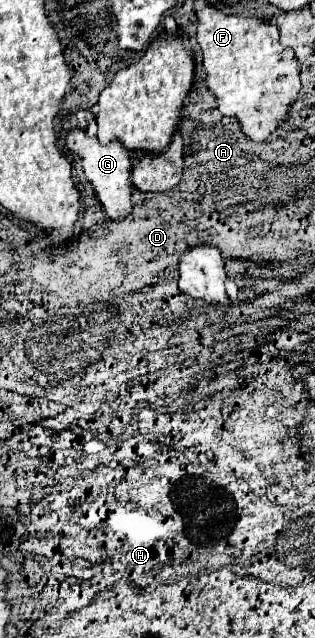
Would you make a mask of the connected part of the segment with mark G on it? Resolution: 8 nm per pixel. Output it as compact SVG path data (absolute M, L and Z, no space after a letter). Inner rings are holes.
M70 128L66 134L66 148L72 150L82 158L82 168L88 178L88 182L94 186L96 196L100 204L104 206L104 212L112 220L122 220L130 214L132 210L132 200L130 200L130 190L132 190L132 176L130 176L130 154L118 140L112 140L112 144L100 144L94 136L90 136L84 128Z

